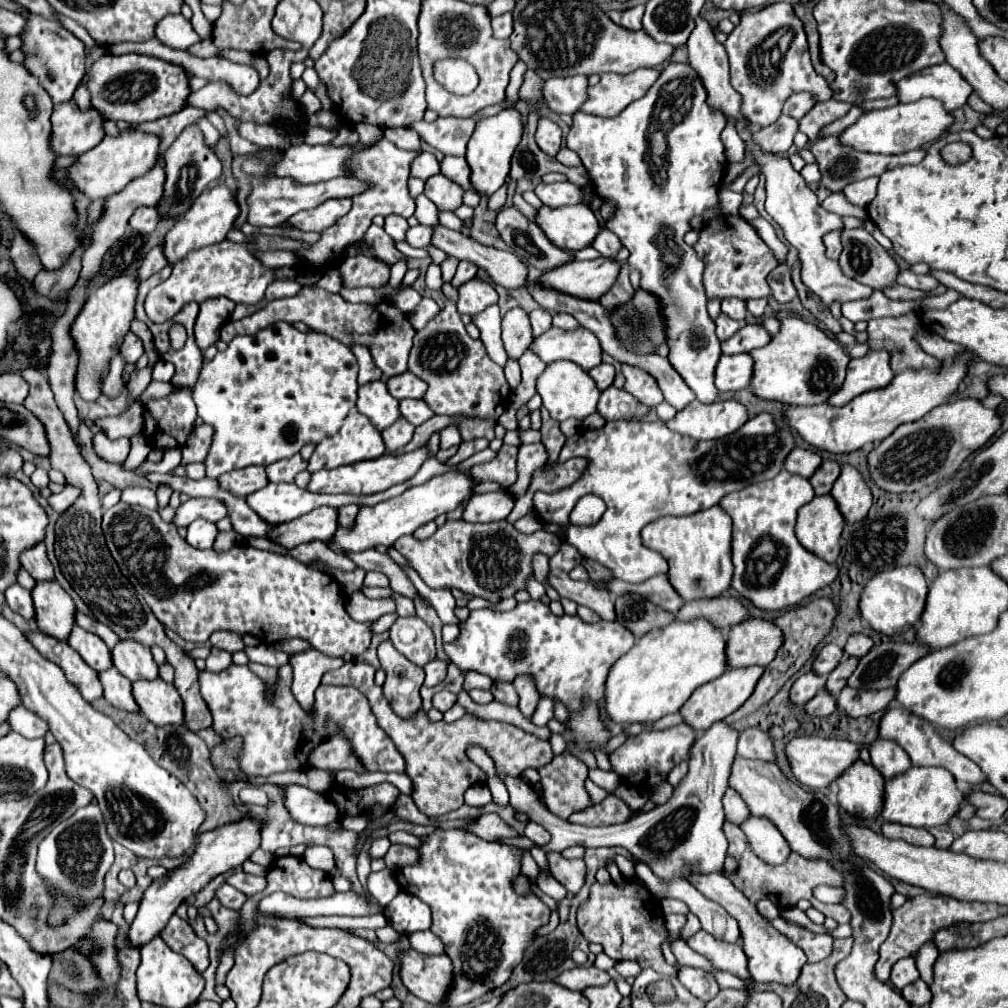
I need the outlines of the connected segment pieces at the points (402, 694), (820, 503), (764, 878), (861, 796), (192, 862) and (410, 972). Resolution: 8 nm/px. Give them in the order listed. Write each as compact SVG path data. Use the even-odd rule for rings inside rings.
M385 640L377 648L377 656L381 662L381 668L387 672L387 680L383 684L385 698L389 700L391 708L403 716L409 718L421 708L421 696L419 690L423 686L423 668L415 666L403 654L399 654L391 640Z
M831 494L815 496L809 504L799 510L797 518L797 540L811 554L823 562L835 564L841 554L841 532L845 518L841 516Z
M725 822L725 828L723 830L725 830L725 836L729 840L729 852L727 854L733 854L739 860L739 868L737 868L737 872L733 876L729 876L729 880L753 904L761 898L761 894L763 894L763 898L767 898L767 894L773 894L773 902L777 906L781 906L781 908L795 906L801 898L807 898L825 916L831 916L833 920L839 920L839 924L849 922L851 916L849 916L849 912L843 906L827 906L827 904L821 904L811 894L811 888L817 886L817 884L827 884L827 886L839 886L841 884L841 876L827 862L823 862L823 860L807 860L807 858L799 856L797 852L791 852L791 856L789 856L789 860L785 864L767 866L761 858L757 858L755 854L751 854L751 846L747 846L747 836L743 834L743 830L739 826L733 826L733 824ZM759 868L773 868L773 870L759 870Z
M855 762L851 768L847 768L847 772L841 774L841 778L837 778L839 784L839 806L853 818L869 818L869 820L877 820L883 812L883 786L885 780L879 778L879 772L865 762Z
M241 820L241 822L233 822L229 826L211 830L211 832L203 832L199 836L195 852L187 858L187 862L183 862L179 868L167 870L165 876L155 878L153 884L145 890L145 894L139 902L139 912L137 912L135 920L131 922L131 930L129 930L131 944L135 944L139 948L145 942L149 942L155 934L159 934L163 930L163 926L167 926L169 918L175 914L175 910L179 908L181 902L185 902L191 894L205 888L209 884L209 880L213 880L217 874L223 874L223 872L233 870L239 864L243 864L259 848L259 838L261 838L259 826L261 826L259 820Z
M409 950L401 956L401 980L417 998L437 1006L451 990L453 966L447 956L427 956Z

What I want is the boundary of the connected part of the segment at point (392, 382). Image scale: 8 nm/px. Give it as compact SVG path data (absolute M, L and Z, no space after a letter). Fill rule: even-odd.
M405 372L405 374L389 378L387 388L397 400L401 400L401 398L423 398L423 394L427 390L427 382L423 382L419 376L411 374L411 372Z

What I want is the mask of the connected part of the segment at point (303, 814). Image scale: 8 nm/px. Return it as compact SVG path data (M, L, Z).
M281 784L279 790L283 792L283 802L287 804L289 814L297 822L309 826L325 826L337 820L335 804L331 804L323 794L317 794L299 784Z

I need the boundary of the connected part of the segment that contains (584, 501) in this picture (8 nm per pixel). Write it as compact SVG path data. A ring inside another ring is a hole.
M586 495L581 498L570 515L572 524L591 525L599 521L606 510L606 505L601 498L595 495Z

